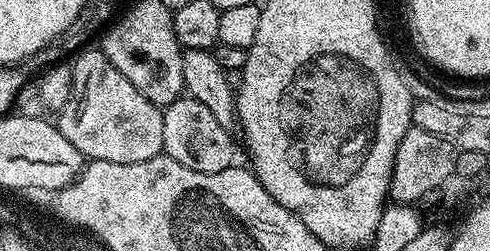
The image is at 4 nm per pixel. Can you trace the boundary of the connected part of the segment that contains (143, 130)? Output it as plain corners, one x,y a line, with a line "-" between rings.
89,46
76,53
72,66
71,98
67,98
67,106
56,113
55,123
63,138
67,138
86,161
147,162
164,153
162,109
139,94
139,90
111,66
100,47

